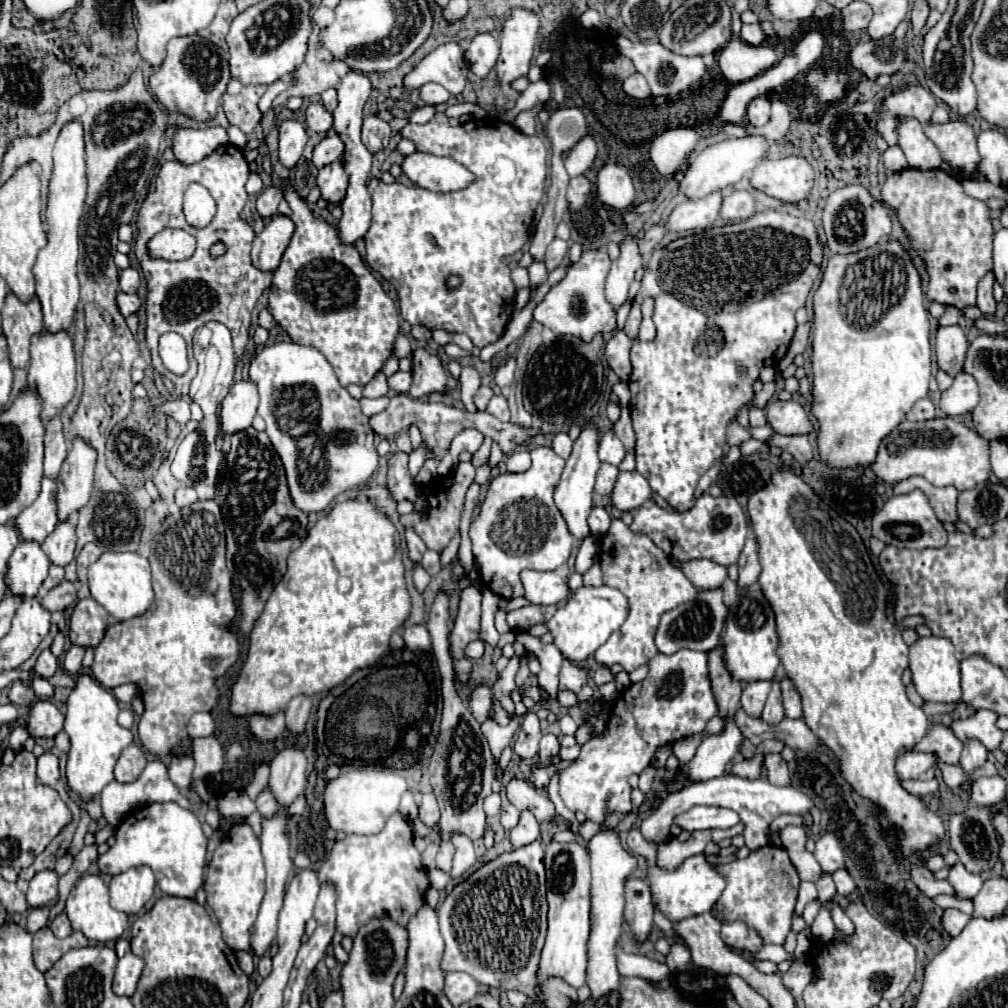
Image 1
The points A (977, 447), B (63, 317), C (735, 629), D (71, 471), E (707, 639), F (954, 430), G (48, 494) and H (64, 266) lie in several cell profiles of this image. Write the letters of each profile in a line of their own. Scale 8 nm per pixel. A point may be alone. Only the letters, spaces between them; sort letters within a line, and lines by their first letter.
A F
B H
C
D
E
G

